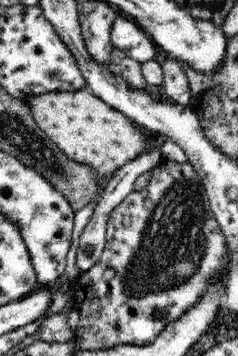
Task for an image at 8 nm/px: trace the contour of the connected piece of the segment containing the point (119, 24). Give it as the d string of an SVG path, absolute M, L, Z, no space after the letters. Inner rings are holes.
M117 16L111 28L110 40L118 57L131 58L139 64L155 57L157 45L135 22Z

